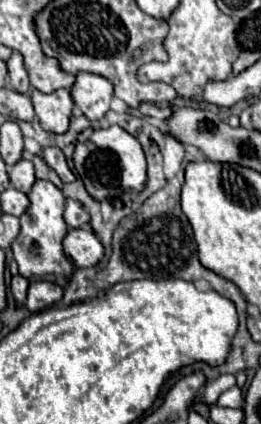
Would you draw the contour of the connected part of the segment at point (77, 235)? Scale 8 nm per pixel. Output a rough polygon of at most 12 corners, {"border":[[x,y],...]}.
{"border":[[68,229],[62,245],[74,267],[92,267],[104,255],[88,229]]}

